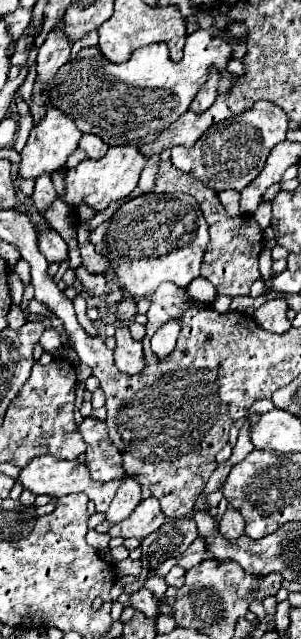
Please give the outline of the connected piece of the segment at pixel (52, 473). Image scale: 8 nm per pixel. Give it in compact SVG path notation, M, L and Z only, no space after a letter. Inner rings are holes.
M43 455L43 457L35 457L31 459L31 463L27 467L23 467L21 475L17 477L19 483L23 483L25 489L33 491L33 493L47 493L55 499L63 497L63 495L69 495L69 493L85 493L97 507L99 513L105 513L109 503L113 501L113 495L117 493L119 485L121 485L121 479L113 479L113 481L107 481L107 483L99 483L99 481L93 481L91 475L89 475L89 469L85 467L85 463L81 461L65 461L65 459L57 459L53 455Z

